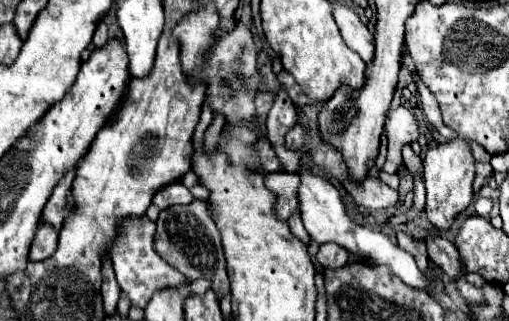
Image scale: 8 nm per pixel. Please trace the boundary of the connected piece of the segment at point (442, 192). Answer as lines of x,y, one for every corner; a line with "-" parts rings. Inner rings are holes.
451,139
435,145
427,151
423,161
423,181
427,187
427,217
437,229
449,229
455,215
467,209
473,201
473,179
475,179
475,159
471,147
463,139

